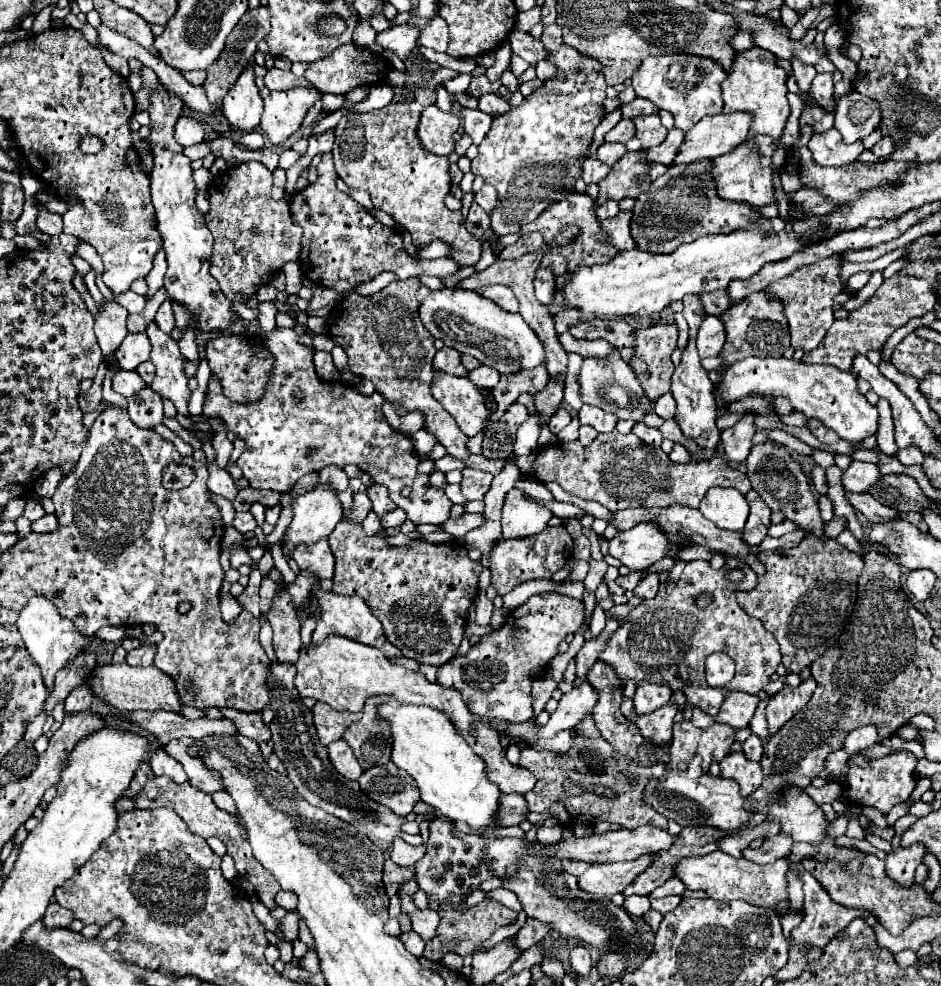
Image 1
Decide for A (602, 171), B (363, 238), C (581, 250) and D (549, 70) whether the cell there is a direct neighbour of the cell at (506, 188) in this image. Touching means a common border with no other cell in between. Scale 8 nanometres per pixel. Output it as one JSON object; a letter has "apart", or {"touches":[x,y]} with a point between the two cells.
{"A":{"touches":[582,168]},"B":"apart","C":{"touches":[544,211]},"D":{"touches":[555,69]}}

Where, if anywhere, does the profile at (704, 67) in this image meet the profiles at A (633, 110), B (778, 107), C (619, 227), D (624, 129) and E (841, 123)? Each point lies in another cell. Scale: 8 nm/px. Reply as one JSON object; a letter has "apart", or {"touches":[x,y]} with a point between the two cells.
{"A":{"touches":[649,101]},"B":{"touches":[720,93]},"C":"apart","D":"apart","E":"apart"}

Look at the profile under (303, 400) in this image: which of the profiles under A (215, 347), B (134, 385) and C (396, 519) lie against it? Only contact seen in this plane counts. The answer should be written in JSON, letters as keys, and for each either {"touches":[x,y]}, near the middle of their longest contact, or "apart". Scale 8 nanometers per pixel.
{"A":{"touches":[264,385]},"B":"apart","C":{"touches":[403,511]}}

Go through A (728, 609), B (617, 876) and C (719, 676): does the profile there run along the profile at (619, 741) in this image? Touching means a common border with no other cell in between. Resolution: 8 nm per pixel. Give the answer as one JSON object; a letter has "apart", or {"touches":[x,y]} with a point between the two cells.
{"A":{"touches":[613,667]},"B":"apart","C":"apart"}

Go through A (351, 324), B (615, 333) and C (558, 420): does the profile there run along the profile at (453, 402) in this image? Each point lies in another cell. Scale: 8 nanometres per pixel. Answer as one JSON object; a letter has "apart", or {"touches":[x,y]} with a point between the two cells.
{"A":{"touches":[445,409]},"B":"apart","C":"apart"}

